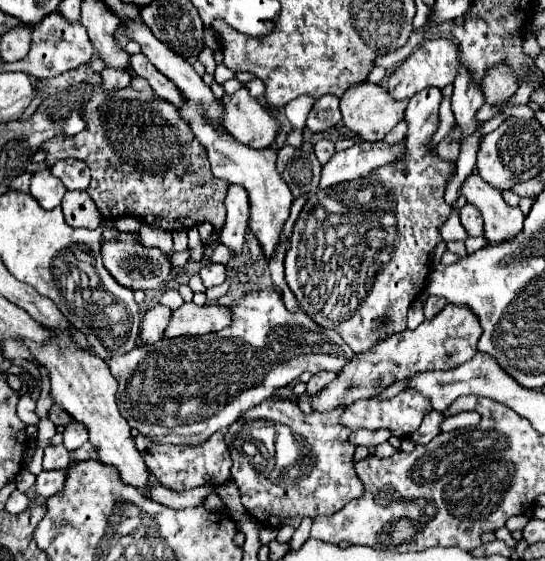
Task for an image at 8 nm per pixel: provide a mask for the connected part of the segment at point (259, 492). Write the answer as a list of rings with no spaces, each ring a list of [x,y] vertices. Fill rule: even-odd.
[[[267,399],[259,407],[253,407],[247,413],[243,413],[243,417],[229,427],[225,435],[225,443],[233,459],[231,479],[241,491],[243,507],[263,527],[275,529],[281,525],[291,525],[293,529],[297,529],[303,517],[315,519],[319,515],[333,515],[339,509],[343,509],[345,503],[349,503],[351,499],[359,499],[363,495],[361,493],[363,485],[359,483],[359,477],[355,475],[353,469],[355,447],[347,441],[351,431],[339,423],[341,413],[343,409],[325,411],[325,413],[313,411],[311,415],[305,415],[295,403]],[[281,421],[287,421],[293,435],[307,445],[307,457],[303,457],[303,463],[299,461],[295,467],[289,467],[281,473],[277,473],[275,469],[271,471],[259,469],[255,465],[253,455],[247,455],[249,447],[243,445],[253,443],[263,457],[271,459],[275,453],[273,447],[275,429],[277,425],[283,425]]]

